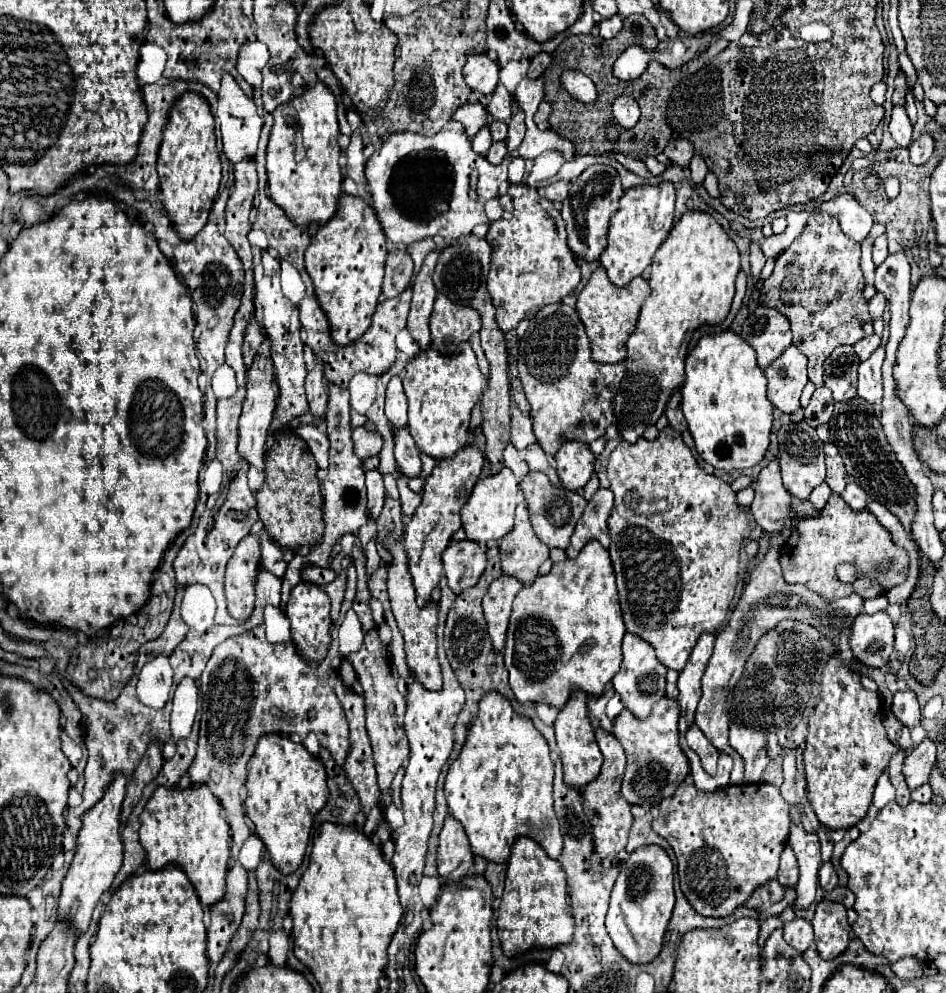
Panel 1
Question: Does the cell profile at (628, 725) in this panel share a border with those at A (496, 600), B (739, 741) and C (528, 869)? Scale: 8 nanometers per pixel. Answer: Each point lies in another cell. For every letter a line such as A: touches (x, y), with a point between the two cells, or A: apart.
A: apart
B: apart
C: apart

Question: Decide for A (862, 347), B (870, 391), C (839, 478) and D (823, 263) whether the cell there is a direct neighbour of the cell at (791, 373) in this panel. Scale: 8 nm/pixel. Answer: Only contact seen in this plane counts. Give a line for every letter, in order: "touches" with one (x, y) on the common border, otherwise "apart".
A: apart
B: apart
C: apart
D: touches (806, 357)

